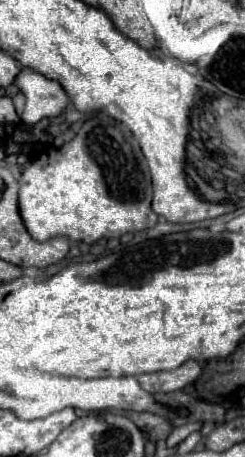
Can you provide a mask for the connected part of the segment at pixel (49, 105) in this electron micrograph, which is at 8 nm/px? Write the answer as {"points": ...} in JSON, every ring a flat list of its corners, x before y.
{"points":[[22,69,16,85,26,95,26,109,20,115,26,125,36,125,44,117,60,117,66,111,68,95,56,81,32,69]]}

